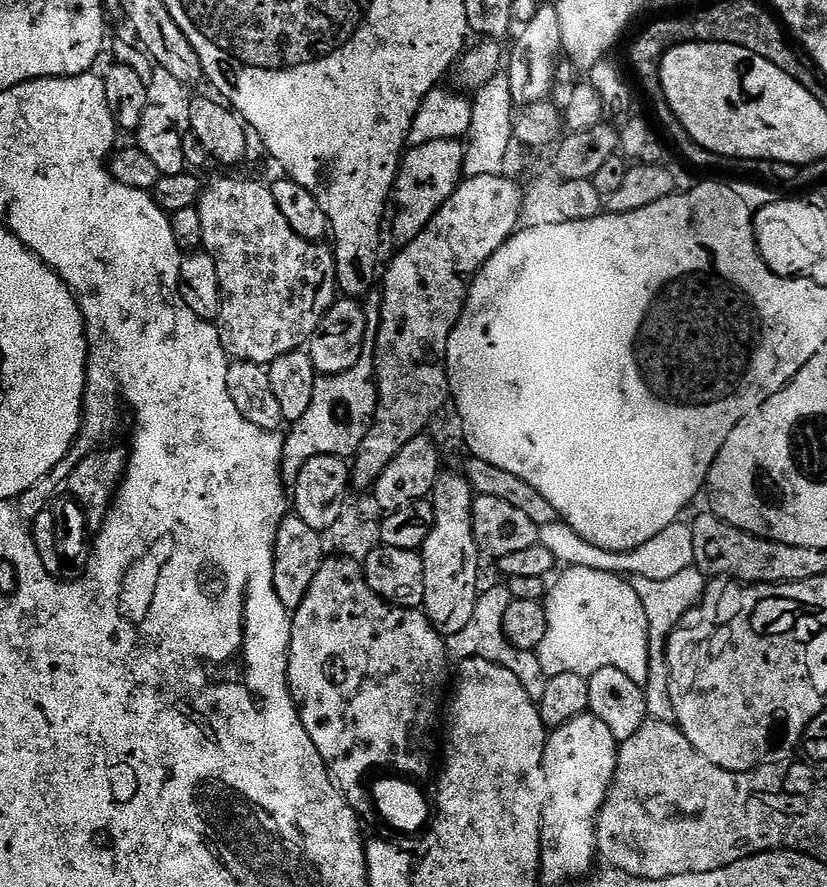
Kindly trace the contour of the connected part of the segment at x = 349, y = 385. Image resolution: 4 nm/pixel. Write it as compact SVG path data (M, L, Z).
M361 358L349 372L341 372L341 375L344 380L324 375L324 384L320 384L320 392L310 392L311 399L307 401L302 418L291 425L292 433L287 433L284 457L280 459L280 477L284 479L285 489L295 489L298 474L310 458L315 456L352 458L356 455L361 435L365 432L365 425L368 424L368 416L376 412L376 383L372 380L371 359Z

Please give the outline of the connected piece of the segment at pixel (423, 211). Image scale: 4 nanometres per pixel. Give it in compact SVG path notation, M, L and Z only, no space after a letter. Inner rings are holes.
M459 139L440 140L409 156L394 197L394 204L400 207L396 216L396 236L400 242L415 240L440 213L440 205L445 204L461 187L460 175L463 177L466 172L466 148L460 143Z

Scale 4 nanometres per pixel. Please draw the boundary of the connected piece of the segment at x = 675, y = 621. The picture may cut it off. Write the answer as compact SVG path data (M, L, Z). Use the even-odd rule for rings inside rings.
M693 566L682 570L680 574L666 582L652 582L647 578L634 576L631 577L630 583L634 594L638 594L638 602L642 602L642 610L646 610L646 622L648 629L652 632L652 673L648 676L646 685L649 703L648 714L651 719L662 720L671 713L672 703L670 703L670 694L668 693L668 676L664 672L666 662L664 656L660 656L660 644L664 644L664 636L668 636L669 630L676 631L677 628L681 627L683 620L680 619L692 607L695 609L705 599L704 583L706 583L706 577L699 568Z

